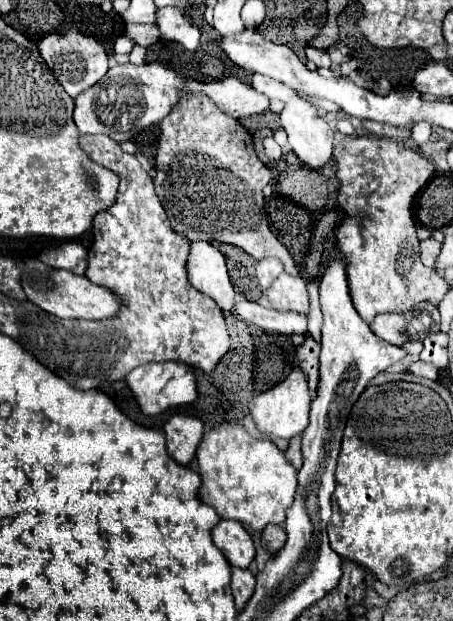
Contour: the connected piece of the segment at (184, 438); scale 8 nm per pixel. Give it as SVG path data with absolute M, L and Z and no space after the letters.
M177 413L163 425L167 437L167 453L179 465L189 465L195 459L197 447L203 439L203 421L193 415Z

